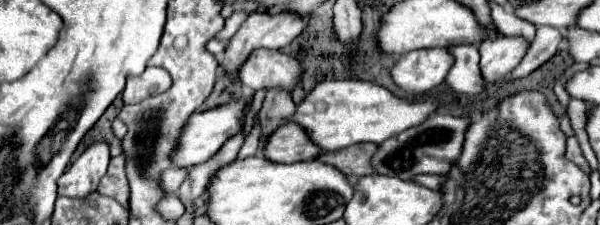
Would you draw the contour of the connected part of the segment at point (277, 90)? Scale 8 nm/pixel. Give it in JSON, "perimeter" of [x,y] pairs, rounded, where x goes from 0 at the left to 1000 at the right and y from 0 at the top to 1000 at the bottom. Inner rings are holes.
{"perimeter":[[[457,387],[443,413],[440,467],[433,484],[433,556],[437,556],[437,618],[433,618],[433,662],[440,644],[440,618],[467,556],[473,547],[487,502],[493,467],[487,449],[487,413],[470,387]]]}

